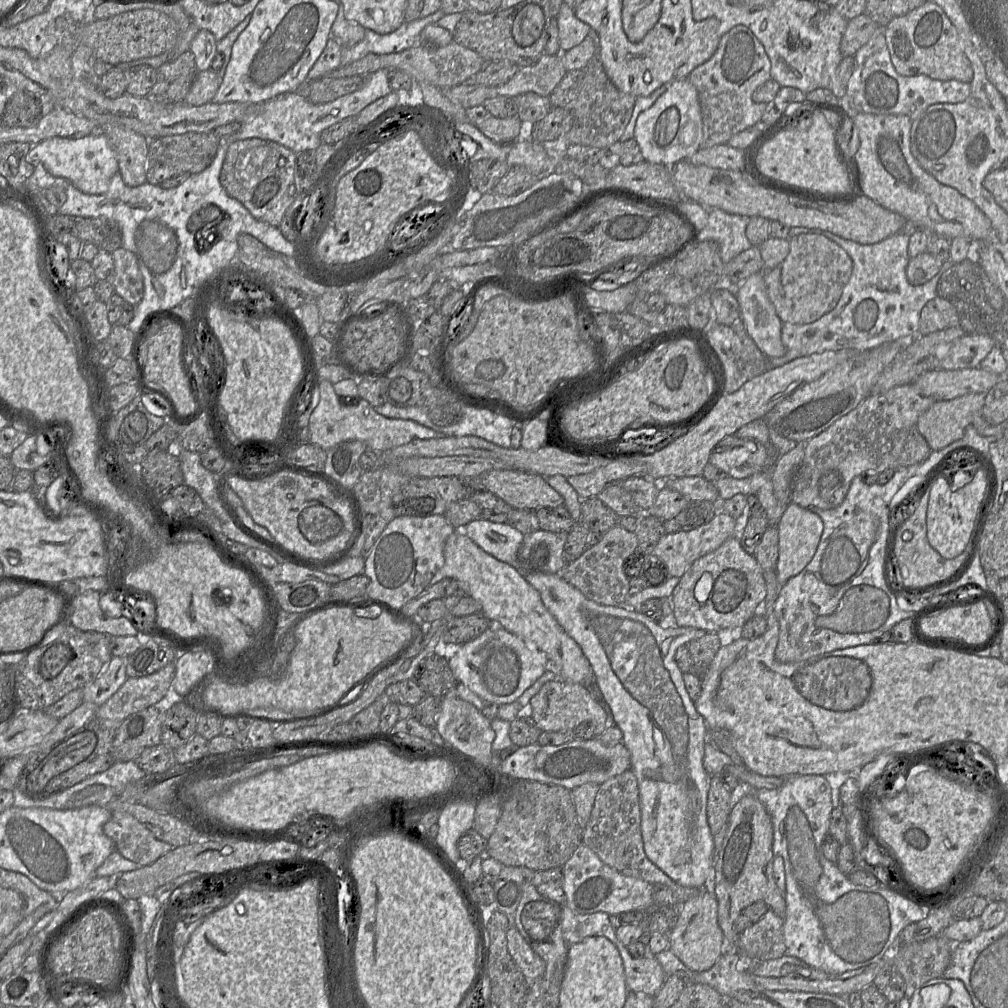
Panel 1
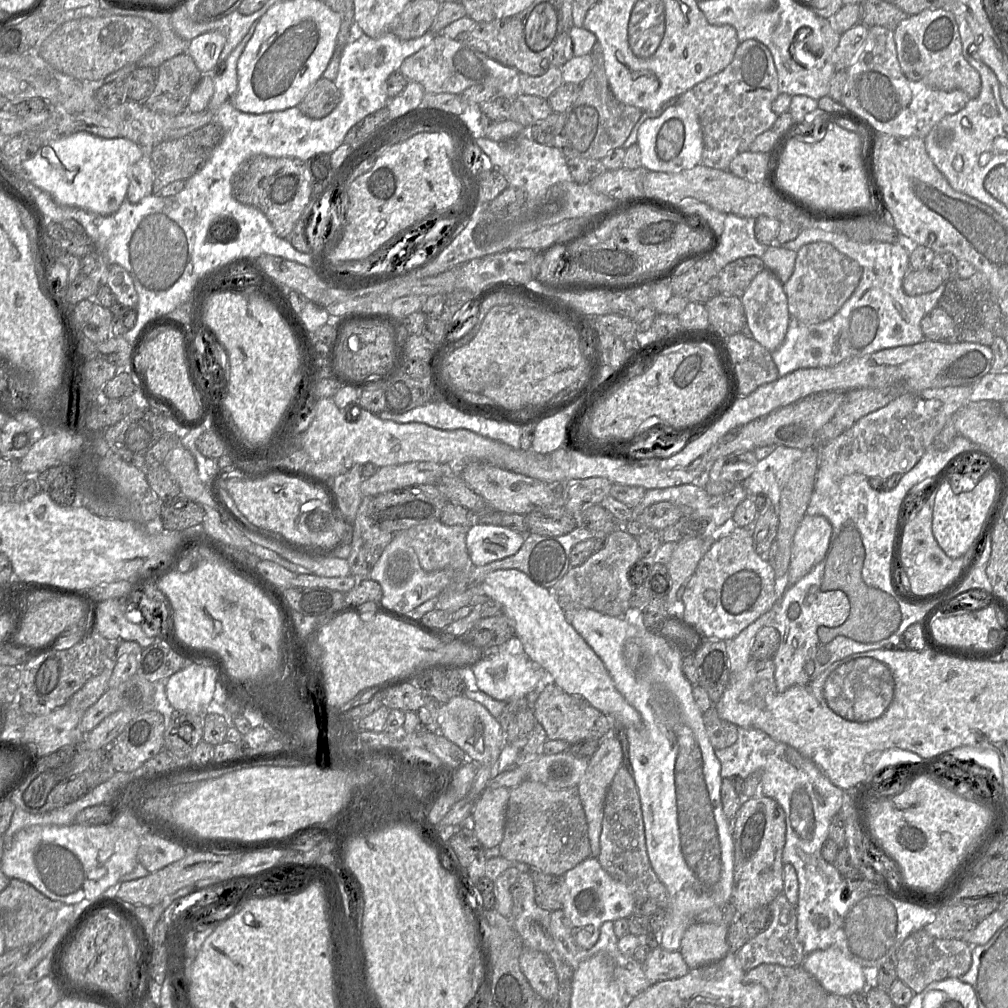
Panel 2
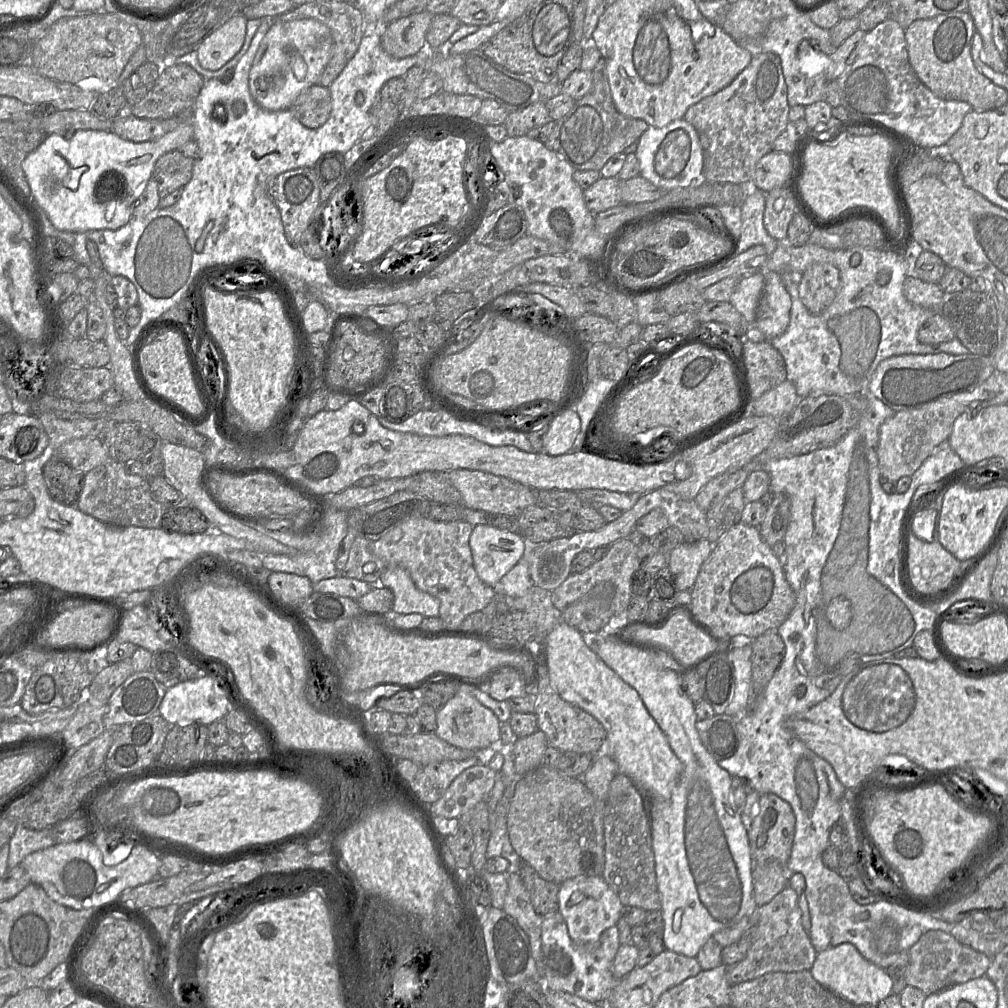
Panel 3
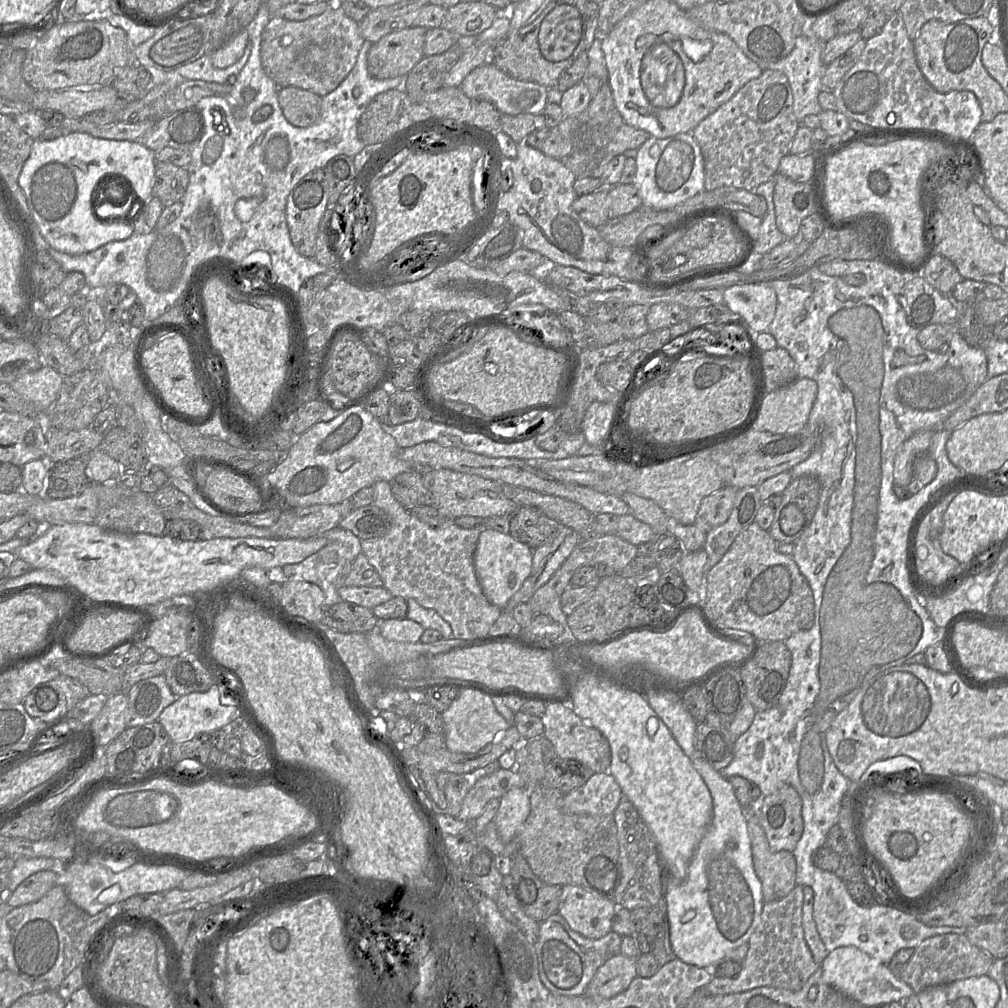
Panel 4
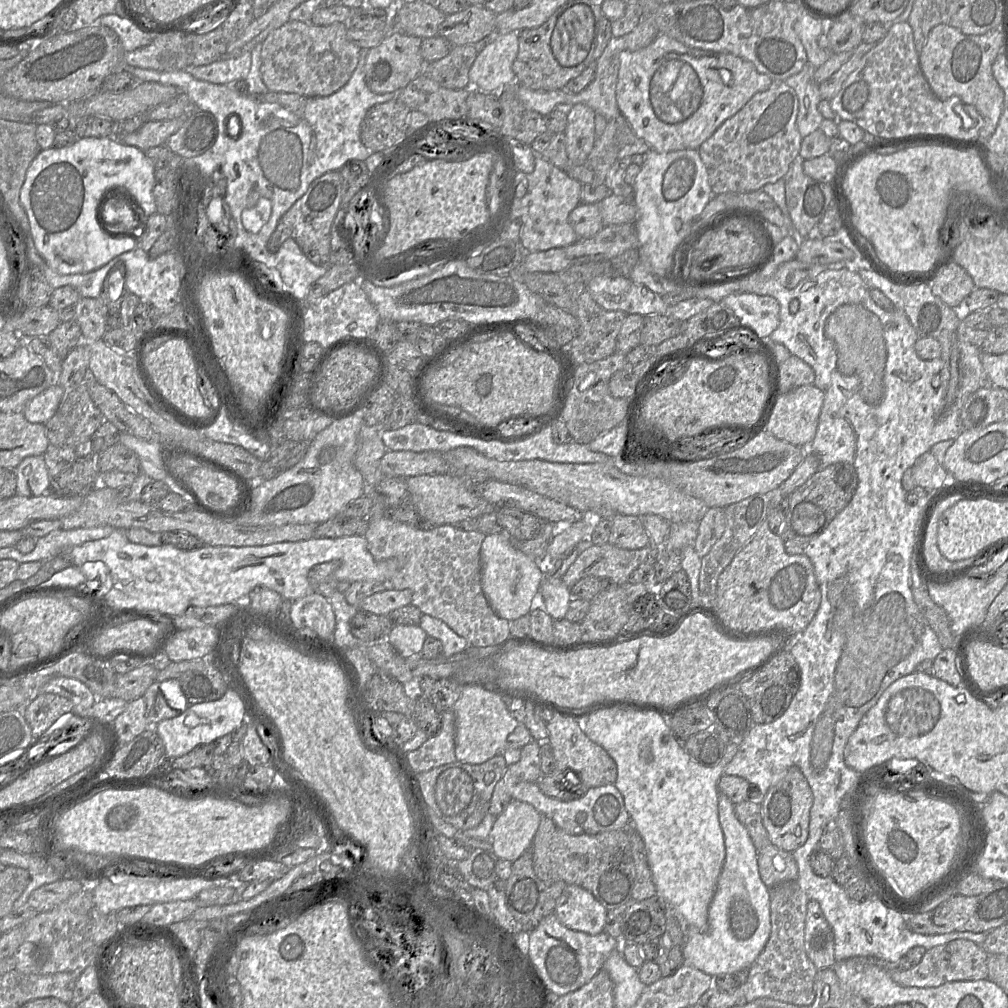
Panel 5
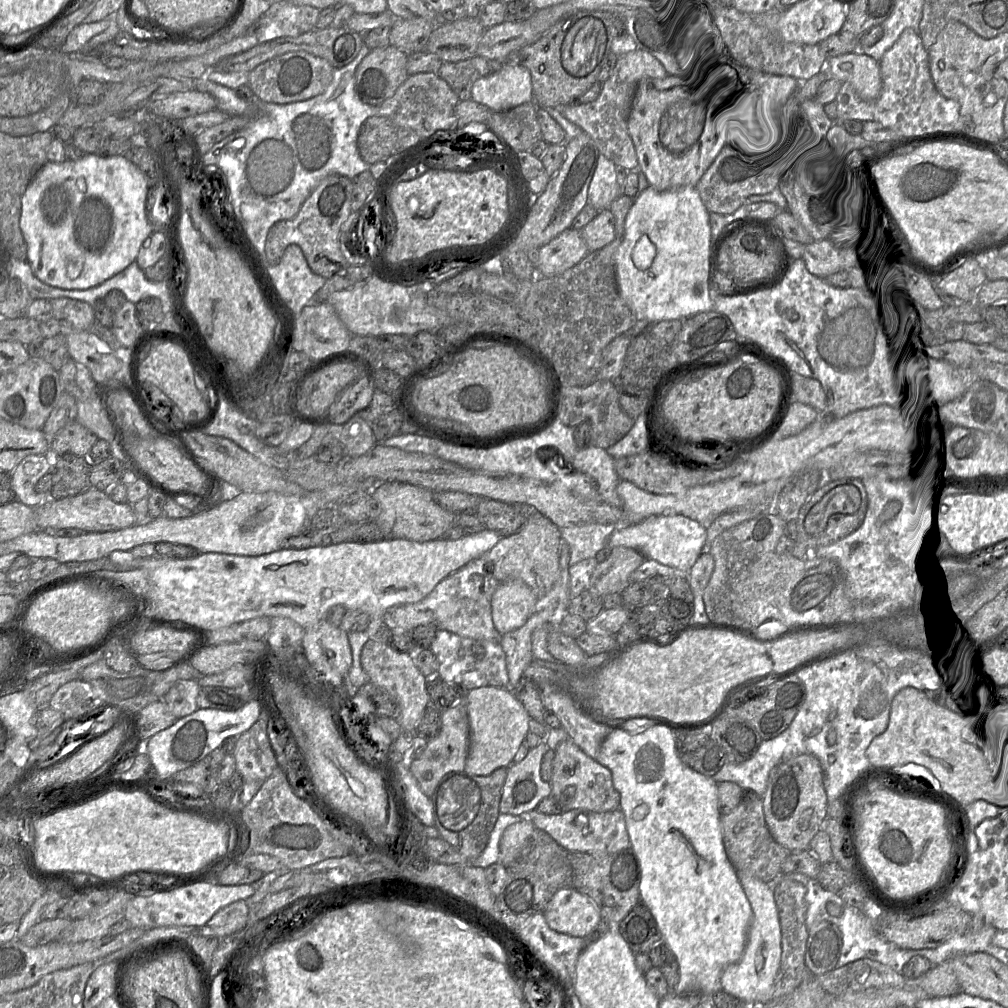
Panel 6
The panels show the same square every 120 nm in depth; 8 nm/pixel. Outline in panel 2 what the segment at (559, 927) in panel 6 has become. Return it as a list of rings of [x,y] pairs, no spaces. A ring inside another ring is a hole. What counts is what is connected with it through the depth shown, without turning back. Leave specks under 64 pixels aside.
[[[589,856],[563,875],[562,910],[571,922],[576,944],[583,949],[597,943],[604,922],[629,918],[635,901],[636,898],[601,867],[597,858]]]

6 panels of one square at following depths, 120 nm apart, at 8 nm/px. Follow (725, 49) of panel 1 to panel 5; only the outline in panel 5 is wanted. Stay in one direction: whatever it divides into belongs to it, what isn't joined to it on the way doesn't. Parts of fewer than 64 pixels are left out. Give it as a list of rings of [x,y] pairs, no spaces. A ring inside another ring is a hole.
[[[773,80],[770,87],[756,93],[735,115],[727,119],[698,148],[708,173],[712,194],[759,191],[766,184],[783,179],[799,154],[802,137],[797,129],[799,102],[793,88],[781,80]]]

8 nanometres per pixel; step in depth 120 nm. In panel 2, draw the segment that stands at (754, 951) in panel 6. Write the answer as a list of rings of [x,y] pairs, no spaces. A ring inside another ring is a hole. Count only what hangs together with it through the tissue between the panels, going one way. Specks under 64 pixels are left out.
[[[573,608],[564,609],[566,620],[585,640],[589,647],[601,659],[609,675],[611,676],[616,689],[622,694],[626,701],[633,706],[640,714],[643,727],[641,729],[627,728],[624,730],[628,742],[627,761],[624,765],[634,778],[641,804],[641,811],[644,823],[645,843],[650,864],[657,877],[665,885],[669,894],[669,903],[666,907],[667,923],[661,932],[659,946],[668,951],[679,951],[682,937],[689,926],[696,923],[696,917],[705,910],[715,906],[725,906],[730,903],[734,886],[734,860],[733,860],[733,837],[731,822],[726,818],[721,802],[720,774],[721,765],[715,755],[705,726],[703,713],[696,705],[692,688],[693,685],[686,679],[682,672],[682,659],[678,650],[669,646],[662,638],[655,636],[648,629],[640,624],[630,624],[624,618],[602,614],[592,609]]]

